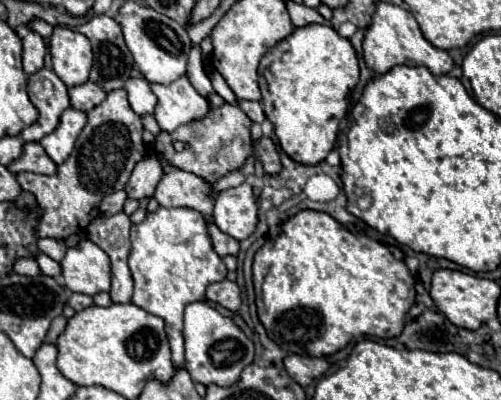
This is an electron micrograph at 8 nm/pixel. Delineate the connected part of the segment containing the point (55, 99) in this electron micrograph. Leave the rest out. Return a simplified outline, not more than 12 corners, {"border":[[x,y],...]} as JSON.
{"border":[[51,69],[29,75],[39,119],[21,139],[41,141],[69,107],[67,87]]}

